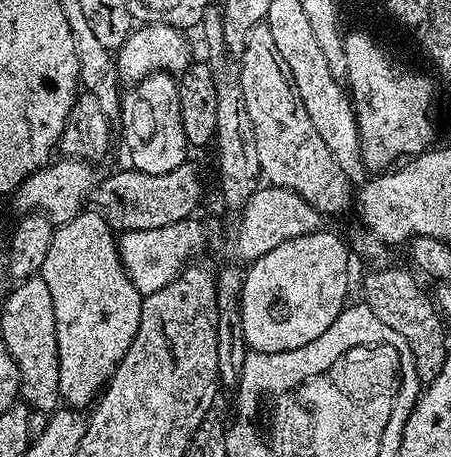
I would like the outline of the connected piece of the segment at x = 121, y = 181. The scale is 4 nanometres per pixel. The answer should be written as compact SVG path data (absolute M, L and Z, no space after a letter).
M188 159L176 171L164 175L148 175L133 167L125 167L119 173L114 173L106 181L106 190L97 194L98 201L103 205L106 222L115 231L152 231L156 227L168 227L172 223L180 223L193 218L202 201L202 173Z

